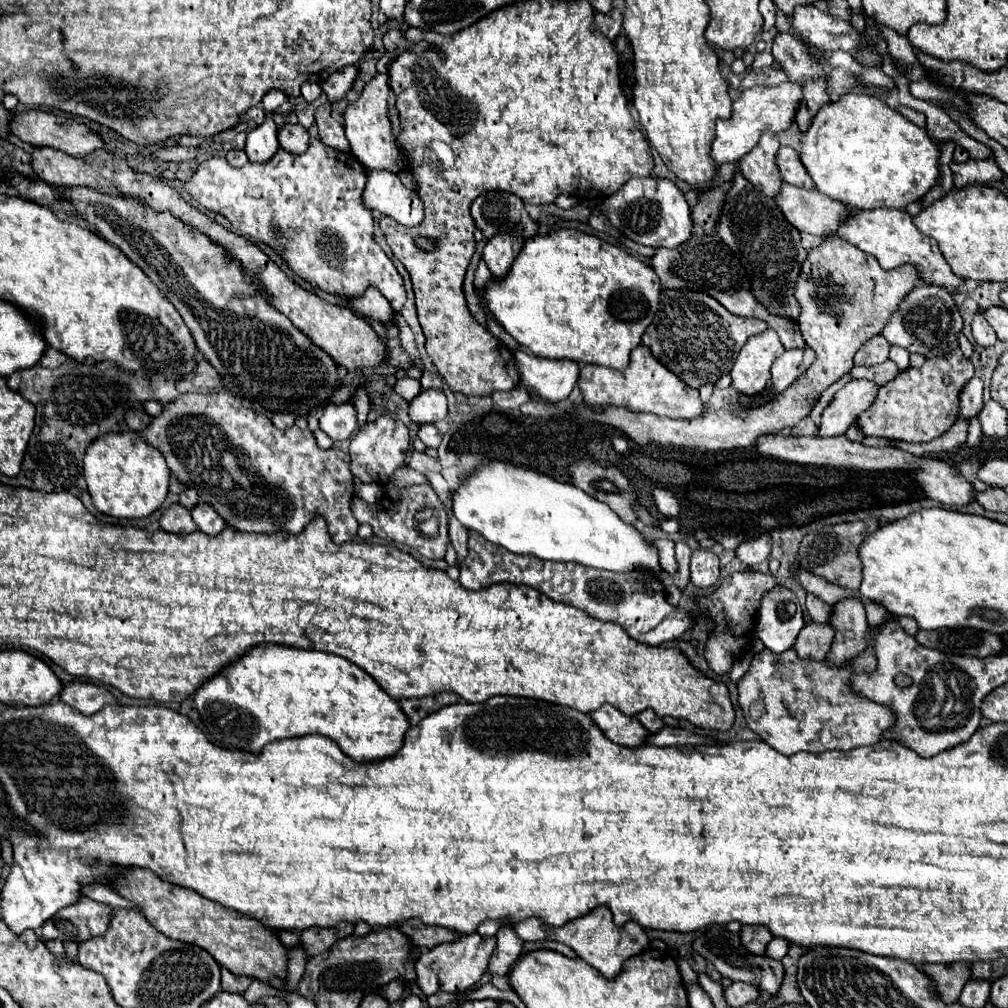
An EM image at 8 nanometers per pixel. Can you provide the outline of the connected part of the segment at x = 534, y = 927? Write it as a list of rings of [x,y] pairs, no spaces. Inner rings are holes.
[[[610,909],[590,911],[588,915],[584,915],[580,919],[574,919],[572,923],[566,923],[564,927],[549,926],[546,923],[540,923],[538,919],[526,919],[526,921],[516,923],[514,931],[524,941],[548,941],[550,939],[550,941],[560,941],[560,943],[568,945],[588,965],[596,967],[606,979],[614,979],[620,973],[622,963],[628,957],[642,953],[650,945],[650,939],[646,935],[646,931],[638,923],[628,921],[626,925],[614,925]]]

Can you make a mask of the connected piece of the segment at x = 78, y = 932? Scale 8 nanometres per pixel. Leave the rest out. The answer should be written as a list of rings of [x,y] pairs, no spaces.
[[[80,897],[80,903],[64,907],[64,911],[58,911],[52,919],[48,919],[48,923],[44,923],[42,939],[82,943],[108,929],[110,913],[112,909],[108,905]]]

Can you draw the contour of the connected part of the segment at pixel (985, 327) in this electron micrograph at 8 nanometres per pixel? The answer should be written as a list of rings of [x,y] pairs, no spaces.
[[[982,311],[974,313],[974,319],[972,319],[972,335],[974,335],[976,343],[978,343],[978,345],[984,345],[984,347],[996,343],[996,333],[994,333],[994,329],[988,325],[988,321],[984,319]]]

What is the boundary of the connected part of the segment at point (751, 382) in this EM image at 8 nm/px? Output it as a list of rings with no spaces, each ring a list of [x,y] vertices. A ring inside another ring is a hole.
[[[766,329],[764,333],[748,339],[730,371],[732,387],[744,395],[760,393],[770,381],[770,367],[774,359],[782,353],[784,347],[774,329]]]

